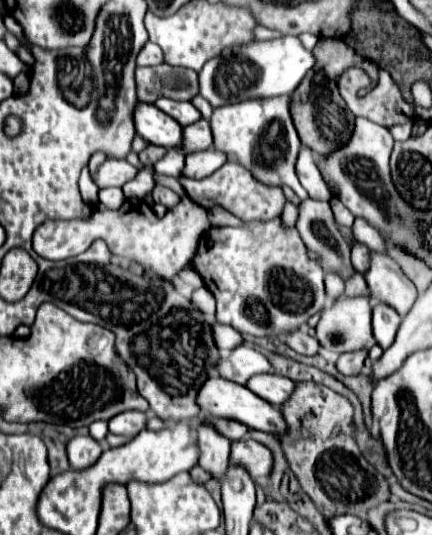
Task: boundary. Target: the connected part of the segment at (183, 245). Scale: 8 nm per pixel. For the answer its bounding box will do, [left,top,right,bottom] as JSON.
[43,197,211,281]

